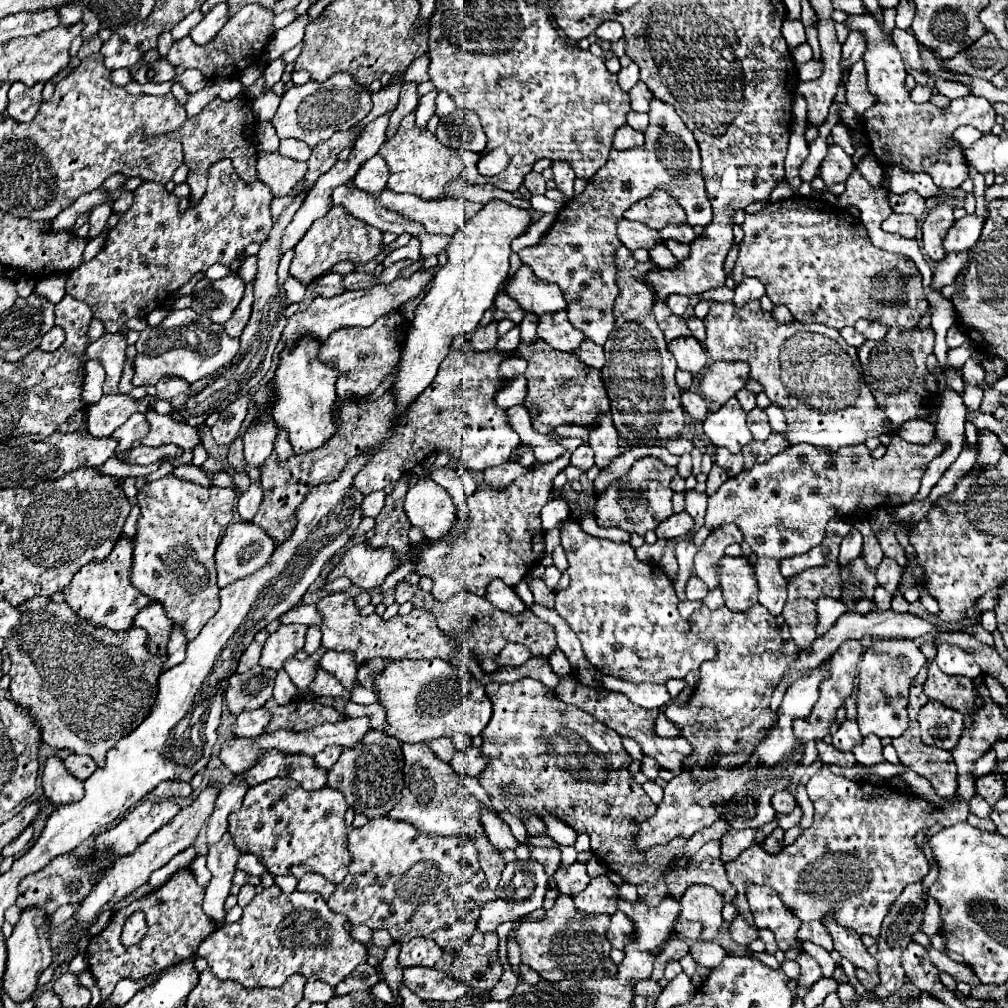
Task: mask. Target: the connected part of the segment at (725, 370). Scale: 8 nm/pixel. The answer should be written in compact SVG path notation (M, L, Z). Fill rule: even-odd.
M742 361L712 363L700 377L700 391L706 399L724 405L748 381L750 367Z

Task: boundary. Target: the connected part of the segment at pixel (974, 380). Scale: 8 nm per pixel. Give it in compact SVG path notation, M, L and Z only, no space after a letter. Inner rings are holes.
M968 359L968 361L964 363L962 373L964 373L964 383L966 383L966 385L972 385L972 387L984 383L984 377L986 377L986 375L984 375L984 367L978 365L978 363L972 361L972 359Z

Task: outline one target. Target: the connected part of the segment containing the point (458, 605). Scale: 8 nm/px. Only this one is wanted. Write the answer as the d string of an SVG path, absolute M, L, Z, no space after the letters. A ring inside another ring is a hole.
M400 581L396 585L396 603L402 605L404 601L410 601L418 609L430 611L438 619L440 629L450 631L450 633L464 633L464 635L468 635L468 641L472 641L472 651L476 653L476 659L478 659L478 663L480 663L484 673L492 673L496 669L494 657L510 641L524 643L532 651L532 655L540 655L540 657L550 657L550 653L556 647L556 633L554 633L554 629L548 623L540 621L528 609L524 613L510 615L510 613L504 613L500 609L494 609L484 597L478 597L474 593L458 593L448 603L440 603L440 601L436 601L432 597L432 593L424 593L418 585Z

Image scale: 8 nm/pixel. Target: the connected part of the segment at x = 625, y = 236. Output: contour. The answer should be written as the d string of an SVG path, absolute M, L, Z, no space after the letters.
M622 219L618 223L618 237L622 241L624 247L628 247L630 251L634 249L652 249L654 245L660 245L664 243L660 239L660 231L656 229L648 229L646 225L640 225L636 221L626 221Z

